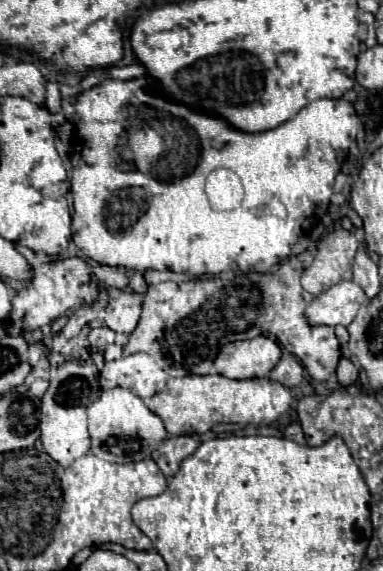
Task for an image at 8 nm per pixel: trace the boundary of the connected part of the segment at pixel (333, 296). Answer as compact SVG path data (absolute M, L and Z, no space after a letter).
M353 280L325 288L305 310L309 326L347 326L363 306L363 290Z

